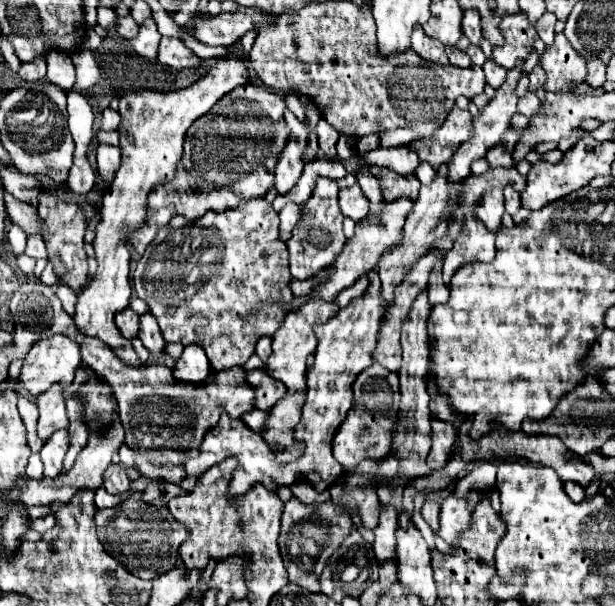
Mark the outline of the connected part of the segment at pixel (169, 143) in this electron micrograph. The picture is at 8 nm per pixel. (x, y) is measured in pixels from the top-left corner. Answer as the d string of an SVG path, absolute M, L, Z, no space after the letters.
M230 52L230 57L212 67L210 71L201 77L196 83L178 89L178 91L128 91L120 95L120 149L122 149L122 165L114 175L112 185L108 187L102 207L100 207L100 221L96 227L96 239L94 239L94 251L98 269L96 275L90 279L86 287L82 287L82 293L78 295L76 303L76 327L82 333L88 333L92 337L102 339L106 345L110 345L126 365L142 365L142 361L136 357L130 341L120 333L120 329L114 323L114 313L128 307L130 301L130 281L128 281L128 259L130 259L130 245L128 245L128 233L142 229L146 225L148 215L148 193L152 191L154 183L168 183L176 177L176 167L182 159L182 147L188 127L208 113L214 103L232 91L234 87L248 83L248 71L243 63L243 53Z

